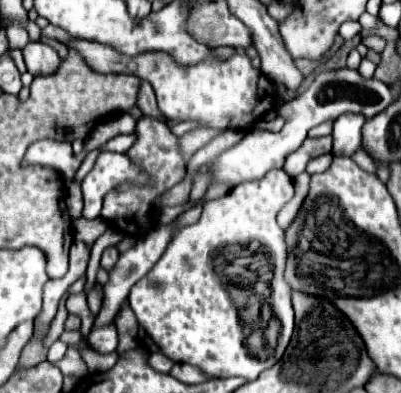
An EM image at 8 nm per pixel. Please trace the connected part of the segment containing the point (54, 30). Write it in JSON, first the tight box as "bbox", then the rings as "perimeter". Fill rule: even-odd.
{"bbox":[43,24,73,42],"perimeter":[[[49,24],[47,28],[43,28],[43,36],[55,38],[55,40],[59,40],[59,42],[69,42],[69,40],[73,40],[73,36],[71,36],[71,34],[65,34],[65,30],[63,30],[63,28],[53,26],[53,24]]]}

